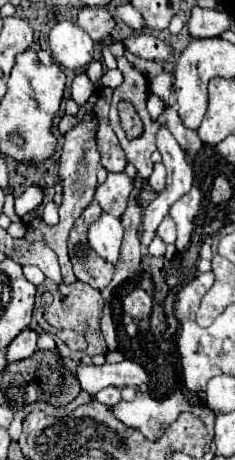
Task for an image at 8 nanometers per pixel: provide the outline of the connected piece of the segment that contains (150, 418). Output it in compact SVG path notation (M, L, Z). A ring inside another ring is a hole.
M138 392L132 402L122 400L112 410L120 422L130 428L138 428L146 438L154 440L158 440L166 432L166 428L178 418L180 412L192 412L200 416L208 432L212 432L214 428L214 412L208 406L190 406L182 392L172 392L164 400L154 400L152 396L148 396L148 392Z

